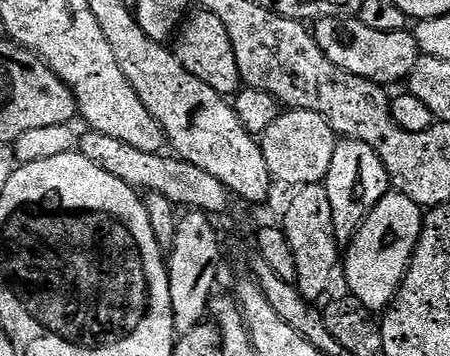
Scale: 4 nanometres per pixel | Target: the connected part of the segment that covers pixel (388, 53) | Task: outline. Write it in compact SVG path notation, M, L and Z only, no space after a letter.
M361 18L319 20L312 25L311 31L319 50L332 64L339 66L345 72L355 74L359 78L367 78L382 86L397 84L400 80L401 83L408 81L409 75L413 73L423 55L412 31L371 30L371 26L367 26Z

